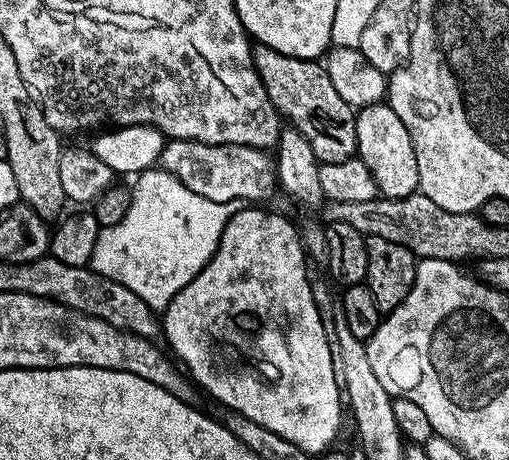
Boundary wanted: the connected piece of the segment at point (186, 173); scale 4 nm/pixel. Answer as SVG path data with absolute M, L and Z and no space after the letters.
M170 139L162 150L160 167L173 174L195 194L218 204L250 202L257 204L277 188L276 159L266 150L240 144L209 144L196 140Z

